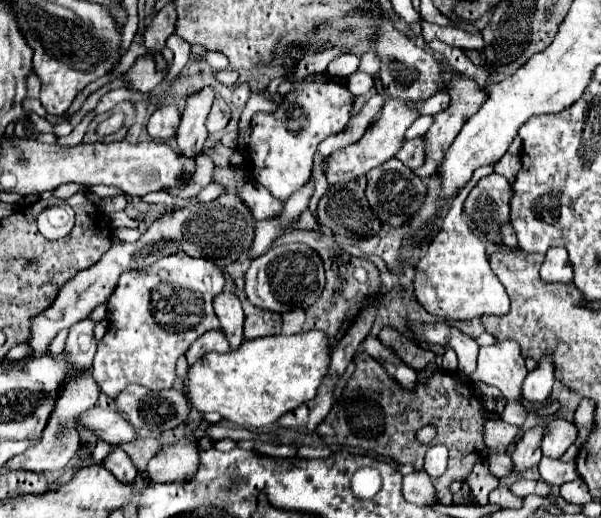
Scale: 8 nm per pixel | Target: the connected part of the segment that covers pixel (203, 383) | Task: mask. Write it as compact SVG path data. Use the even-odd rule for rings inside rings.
M299 332L293 336L273 336L273 338L253 338L243 340L237 350L227 354L211 352L199 358L199 362L191 364L185 380L183 380L183 394L191 406L199 412L217 412L225 420L243 426L243 428L263 428L271 422L277 422L285 412L309 402L317 396L317 388L329 368L329 340L323 332Z

